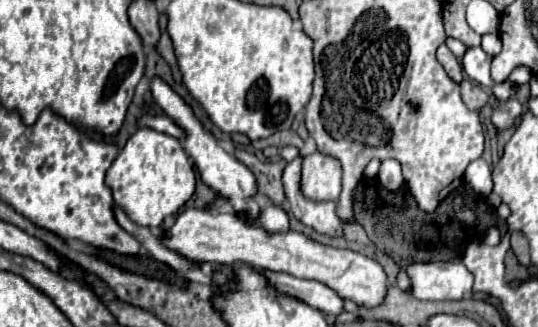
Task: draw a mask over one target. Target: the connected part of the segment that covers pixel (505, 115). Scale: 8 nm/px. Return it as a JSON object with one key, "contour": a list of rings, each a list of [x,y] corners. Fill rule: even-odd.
{"contour":[[[508,98],[508,100],[496,100],[494,104],[492,104],[492,124],[498,128],[498,130],[502,130],[502,128],[510,128],[516,120],[518,120],[518,116],[522,114],[522,104],[518,102],[518,100],[514,100],[514,98]]]}

